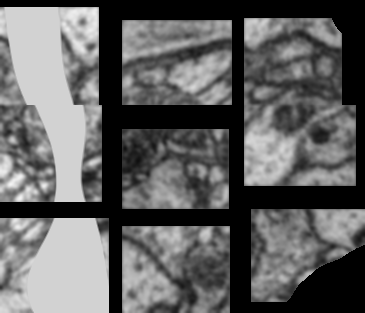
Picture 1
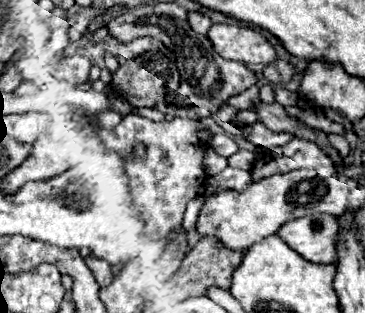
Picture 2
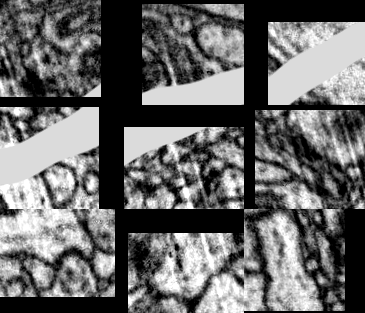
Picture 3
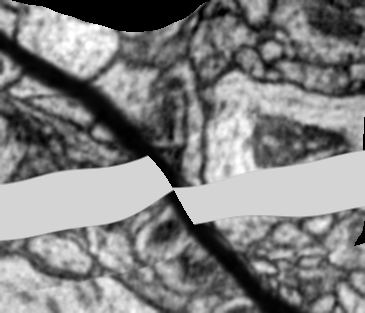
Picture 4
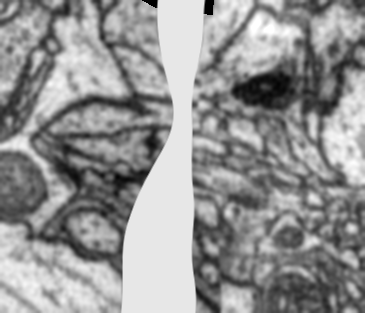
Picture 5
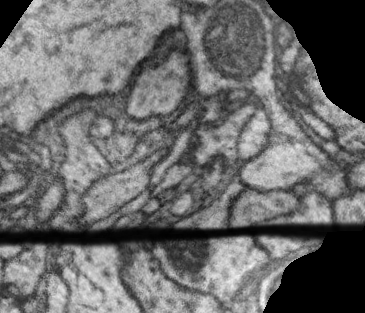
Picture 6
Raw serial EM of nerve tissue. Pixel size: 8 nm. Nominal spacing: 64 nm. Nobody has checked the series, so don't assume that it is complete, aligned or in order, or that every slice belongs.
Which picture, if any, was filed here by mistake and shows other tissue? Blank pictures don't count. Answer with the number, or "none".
none

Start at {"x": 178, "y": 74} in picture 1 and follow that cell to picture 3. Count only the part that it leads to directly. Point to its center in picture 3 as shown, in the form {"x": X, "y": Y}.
{"x": 233, "y": 44}

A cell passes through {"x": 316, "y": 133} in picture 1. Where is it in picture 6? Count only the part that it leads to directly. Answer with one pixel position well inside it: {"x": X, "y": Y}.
{"x": 250, "y": 204}

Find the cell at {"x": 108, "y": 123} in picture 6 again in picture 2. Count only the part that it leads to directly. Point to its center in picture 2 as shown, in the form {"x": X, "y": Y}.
{"x": 201, "y": 23}

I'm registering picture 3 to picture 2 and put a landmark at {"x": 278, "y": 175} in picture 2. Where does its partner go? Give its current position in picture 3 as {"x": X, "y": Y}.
{"x": 225, "y": 202}

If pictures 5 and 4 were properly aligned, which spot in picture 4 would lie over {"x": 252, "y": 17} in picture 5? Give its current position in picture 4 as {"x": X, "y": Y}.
{"x": 123, "y": 58}

